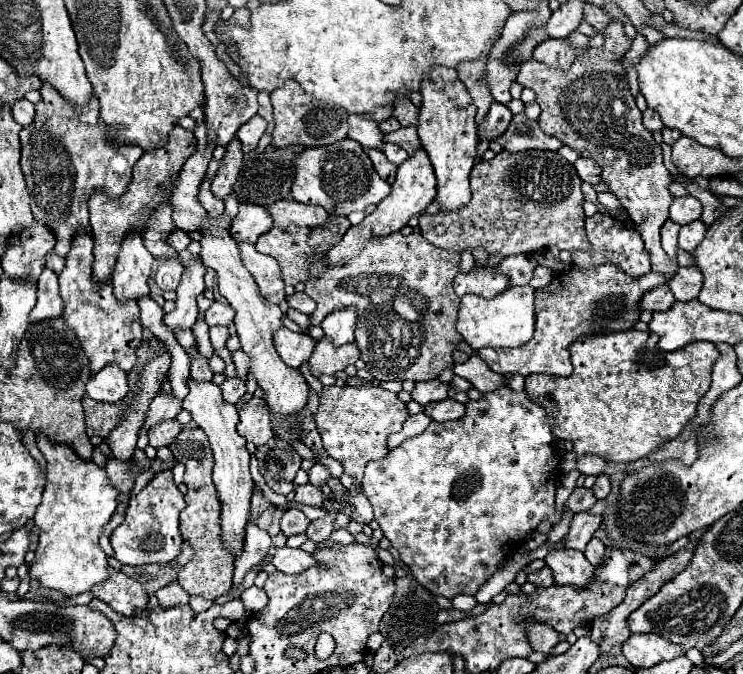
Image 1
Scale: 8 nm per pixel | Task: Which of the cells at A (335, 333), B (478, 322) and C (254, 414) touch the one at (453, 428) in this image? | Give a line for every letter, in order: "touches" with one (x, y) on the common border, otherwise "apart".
A: apart
B: apart
C: apart

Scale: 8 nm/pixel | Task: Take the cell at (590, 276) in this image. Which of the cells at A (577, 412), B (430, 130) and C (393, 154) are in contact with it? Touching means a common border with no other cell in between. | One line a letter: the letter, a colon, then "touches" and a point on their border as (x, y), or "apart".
A: touches (570, 356)
B: apart
C: apart

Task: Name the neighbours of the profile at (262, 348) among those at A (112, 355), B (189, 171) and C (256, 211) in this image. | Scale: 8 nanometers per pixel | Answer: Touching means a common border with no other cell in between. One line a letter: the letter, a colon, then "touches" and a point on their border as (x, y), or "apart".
A: apart
B: touches (201, 223)
C: touches (230, 232)

